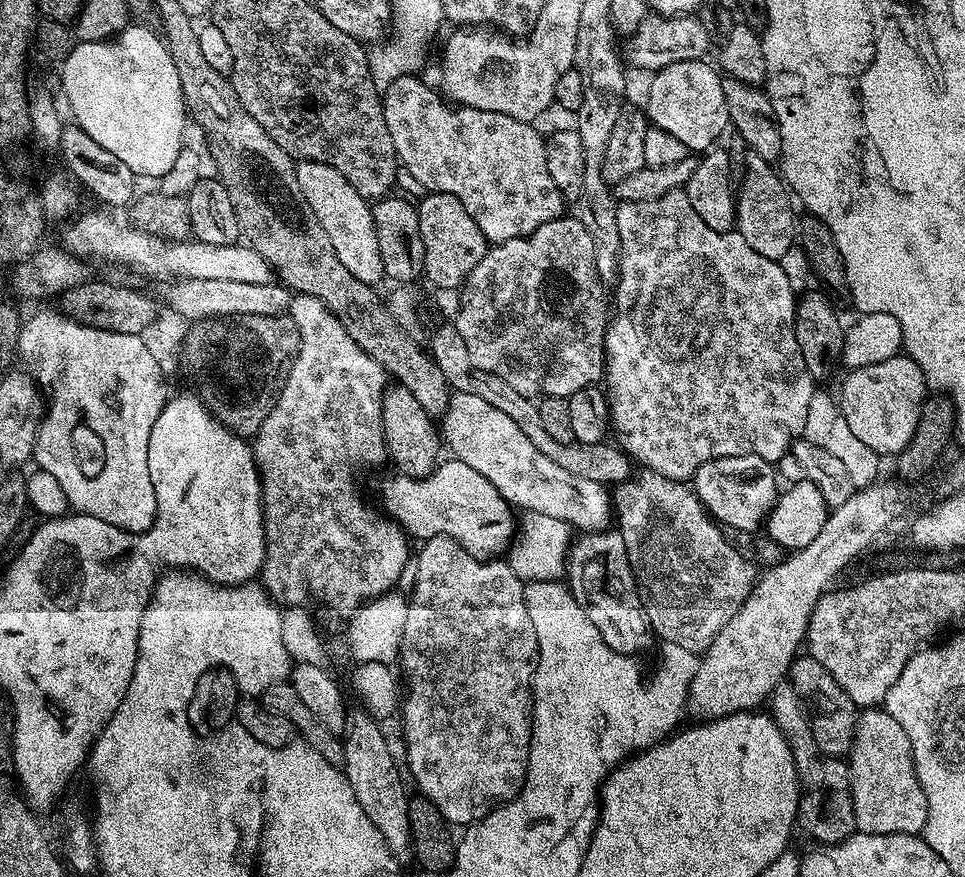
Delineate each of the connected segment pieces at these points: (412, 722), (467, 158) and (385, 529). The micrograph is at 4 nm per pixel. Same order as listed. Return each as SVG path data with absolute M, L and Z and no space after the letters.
M435 536L429 540L423 541L419 545L420 553L415 553L414 556L414 568L416 564L416 585L412 588L412 601L408 604L408 613L404 616L404 629L398 633L398 639L400 642L400 659L398 661L399 667L404 667L403 679L406 681L406 691L402 696L402 716L404 712L404 756L408 759L408 768L412 771L412 776L416 779L416 784L419 791L428 799L428 803L433 808L437 808L444 816L444 819L448 821L449 825L467 826L477 820L481 820L483 816L488 815L493 808L503 805L509 800L513 800L514 797L520 793L521 788L524 787L524 779L528 773L528 747L532 741L532 675L536 669L536 663L540 657L540 647L538 646L538 634L534 634L534 622L530 622L530 614L528 613L528 607L526 606L526 598L524 597L525 581L518 579L515 576L514 570L508 562L505 562L500 558L489 558L487 560L480 560L476 556L471 556L462 546L458 546L456 540L451 540L445 536Z
M416 74L402 76L390 83L389 88L382 92L386 127L390 132L390 138L393 139L396 157L404 172L405 170L408 171L428 192L454 194L454 198L458 198L458 202L462 202L462 206L466 206L466 214L470 214L470 218L474 218L474 222L478 222L478 230L482 230L482 234L492 244L501 244L519 236L529 236L534 230L538 230L538 226L542 226L551 220L557 220L562 215L565 211L566 201L564 195L560 192L560 188L554 186L554 180L550 178L550 170L546 170L545 137L543 135L540 136L535 123L519 120L518 118L510 118L506 114L498 114L490 110L453 106L437 89L436 93L426 81L419 80L417 76Z
M293 295L290 318L296 323L296 329L300 335L300 349L296 351L296 360L288 372L288 379L284 381L284 387L280 390L280 396L276 404L266 414L260 428L255 429L256 440L251 441L252 453L256 455L256 467L260 470L260 483L264 494L264 537L266 538L266 554L264 555L264 566L262 569L262 585L272 600L281 605L303 605L307 596L312 595L314 599L329 604L336 612L355 613L361 604L372 600L375 596L384 596L400 580L404 567L409 567L410 552L408 556L409 537L403 528L391 519L383 515L375 516L366 505L360 501L356 493L356 484L352 481L352 475L356 472L359 464L380 464L388 456L388 447L384 442L384 423L382 422L381 400L384 399L386 391L386 373L384 367L350 338L346 326L342 326L339 318L318 298L313 296Z

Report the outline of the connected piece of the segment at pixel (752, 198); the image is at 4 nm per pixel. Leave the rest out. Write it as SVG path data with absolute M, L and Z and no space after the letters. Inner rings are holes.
M748 156L746 166L745 184L742 185L735 197L736 223L735 231L746 238L746 243L762 258L780 262L784 255L792 248L796 240L796 216L792 213L793 197L782 179L781 173L776 172L769 161L763 160L760 156ZM789 196L789 197L788 197Z

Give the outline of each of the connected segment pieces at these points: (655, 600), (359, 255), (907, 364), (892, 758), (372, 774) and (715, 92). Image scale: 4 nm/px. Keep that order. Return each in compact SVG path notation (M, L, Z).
M640 470L640 473L635 476L636 473L631 478L615 485L611 497L614 505L614 520L618 525L618 530L622 534L622 538L626 542L628 565L632 567L632 572L636 575L636 587L640 589L640 603L644 606L644 613L648 619L648 627L655 635L657 632L661 636L661 641L664 644L682 646L691 652L703 654L707 652L714 637L720 633L722 626L726 626L726 622L730 622L730 618L734 618L734 614L742 606L742 602L746 602L746 598L752 593L752 587L754 587L758 579L757 565L749 560L729 537L728 540L724 537L726 535L725 529L708 515L708 511L704 509L704 503L696 497L695 491L687 483L671 480L662 474L647 470Z
M301 160L296 164L296 177L304 201L318 222L322 222L322 230L326 230L330 238L334 254L338 254L338 262L342 262L342 266L346 266L346 270L350 270L358 282L379 285L379 280L383 281L385 274L382 254L378 250L378 234L374 230L372 204L332 166Z
M907 354L888 358L886 362L874 362L870 366L853 368L847 373L840 388L838 408L848 415L852 432L871 448L877 448L882 458L895 458L914 438L922 406L930 392L924 372L918 361Z
M883 707L865 708L856 717L856 737L852 743L852 751L850 753L850 761L852 760L852 780L850 779L850 787L852 790L852 801L854 802L854 814L856 815L856 827L859 831L866 834L882 834L890 835L910 835L915 836L923 833L926 826L926 818L928 817L928 799L922 790L922 786L916 777L914 766L914 758L910 750L910 738L906 738L906 730L902 730L902 726L898 726L898 722L894 722L894 718Z
M367 711L355 712L350 716L344 741L344 763L342 771L358 798L358 806L366 810L366 816L382 834L388 849L393 854L409 851L412 842L412 819L408 817L409 793L404 793L404 780L396 769L392 748L384 737L379 723Z
M687 60L686 62L676 62L671 63L670 66L659 69L653 76L655 76L648 88L648 98L646 100L646 106L644 105L645 115L649 119L649 123L656 128L662 129L662 131L670 134L672 137L676 138L681 144L687 146L689 151L692 152L706 152L710 150L718 141L719 137L721 137L724 131L729 127L729 111L726 110L726 96L722 91L723 86L723 77L721 73L712 65L712 67L708 64L709 61L703 60Z

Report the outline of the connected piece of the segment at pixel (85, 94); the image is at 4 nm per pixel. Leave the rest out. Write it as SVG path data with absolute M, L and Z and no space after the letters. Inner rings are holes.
M129 23L117 36L107 40L86 40L77 43L74 51L62 62L60 80L64 83L64 96L72 107L75 127L86 130L102 150L114 154L118 162L126 162L137 177L159 178L170 170L178 150L185 143L184 116L186 105L182 82L170 58L168 45L144 24Z

